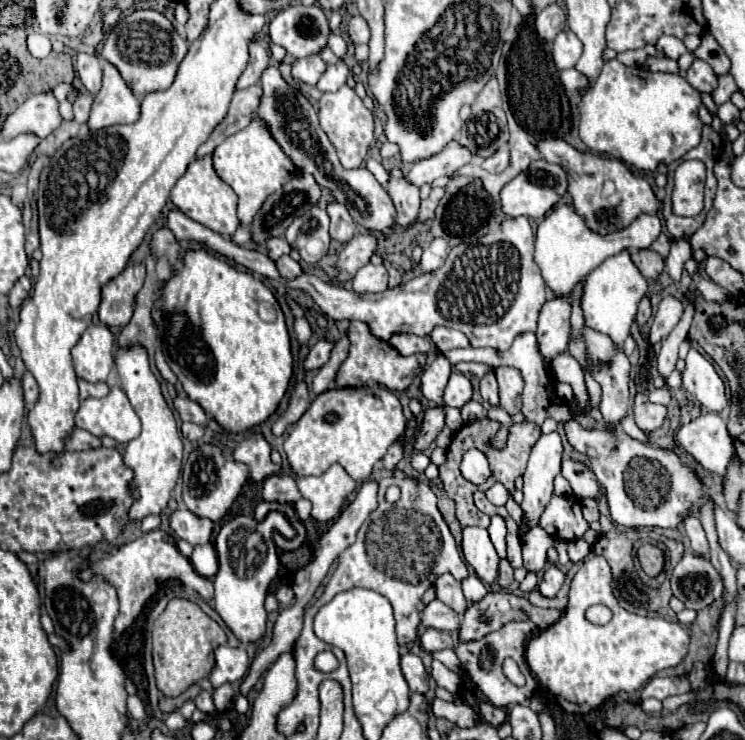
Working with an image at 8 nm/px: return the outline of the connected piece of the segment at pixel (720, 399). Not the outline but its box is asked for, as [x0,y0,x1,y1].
[682,347,726,411]

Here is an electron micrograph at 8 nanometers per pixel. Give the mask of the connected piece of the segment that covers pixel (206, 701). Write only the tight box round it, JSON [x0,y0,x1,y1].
[196,691,214,713]

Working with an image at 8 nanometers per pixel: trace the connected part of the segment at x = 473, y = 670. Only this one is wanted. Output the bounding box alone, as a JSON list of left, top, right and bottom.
[456,621,536,707]

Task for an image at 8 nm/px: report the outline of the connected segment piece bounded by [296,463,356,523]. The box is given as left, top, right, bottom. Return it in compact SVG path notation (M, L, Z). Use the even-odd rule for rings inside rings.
M338 463L318 477L298 477L296 483L302 497L312 503L312 517L322 523L336 519L348 495L356 489L356 481Z

